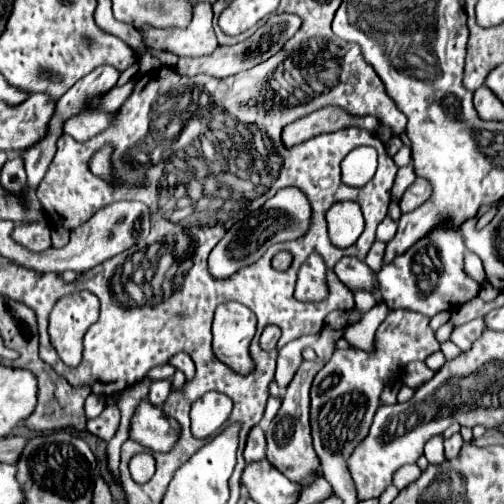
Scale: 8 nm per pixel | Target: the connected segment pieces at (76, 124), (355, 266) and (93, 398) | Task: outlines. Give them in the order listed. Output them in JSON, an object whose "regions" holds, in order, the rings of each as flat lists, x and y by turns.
{"regions":[[[86,111,70,119,70,123,64,125,64,133,76,137,76,141,92,139,94,135,102,133,108,125,114,123,118,113,104,113,104,111]],[[344,257,340,263,334,265,334,273,340,277,340,281,354,293,354,291,376,291,376,273,360,259,356,257]],[[91,393,85,400,84,410,87,419,93,419,100,415,106,407,105,396]]]}

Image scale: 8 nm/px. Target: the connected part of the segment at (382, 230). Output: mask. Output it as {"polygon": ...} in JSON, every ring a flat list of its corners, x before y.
{"polygon":[[386,217,380,225,378,225,378,231,376,231,376,239,378,241,384,241,388,243,394,235,396,235,396,229,398,229,398,223,392,219,392,217]]}

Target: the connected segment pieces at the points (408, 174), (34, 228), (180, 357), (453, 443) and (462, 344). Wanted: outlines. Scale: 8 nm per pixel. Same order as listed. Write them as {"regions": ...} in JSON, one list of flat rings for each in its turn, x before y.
{"regions":[[[406,165,399,168,392,187,392,200,398,203,400,197,402,197,402,193,406,191,406,185,408,185,410,181,414,181,414,179,416,179,416,174,412,165]],[[44,219,36,221,36,223,28,223,28,225,22,223,20,227,14,229,12,237,30,251,44,251,52,245,50,243,50,229]],[[186,353,174,355,170,363,186,375,186,381,192,381,192,377,194,377,194,363,192,363,192,359,190,359]],[[460,433,452,435,450,439,444,441,444,447,446,447,446,459,456,459,462,449,462,435]],[[474,319,470,323,464,323,460,327,456,327,452,331,452,341,462,349,462,351,468,351,472,347,472,343,482,335,484,331,484,321,482,319]]]}

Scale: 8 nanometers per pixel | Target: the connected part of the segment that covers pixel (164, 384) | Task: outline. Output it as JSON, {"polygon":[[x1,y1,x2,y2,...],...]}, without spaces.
{"polygon":[[164,379,164,381,154,381,152,387,150,387,150,395,148,395,148,401,152,405,162,405,166,399,168,399,168,393,172,391,172,381,170,379]]}

